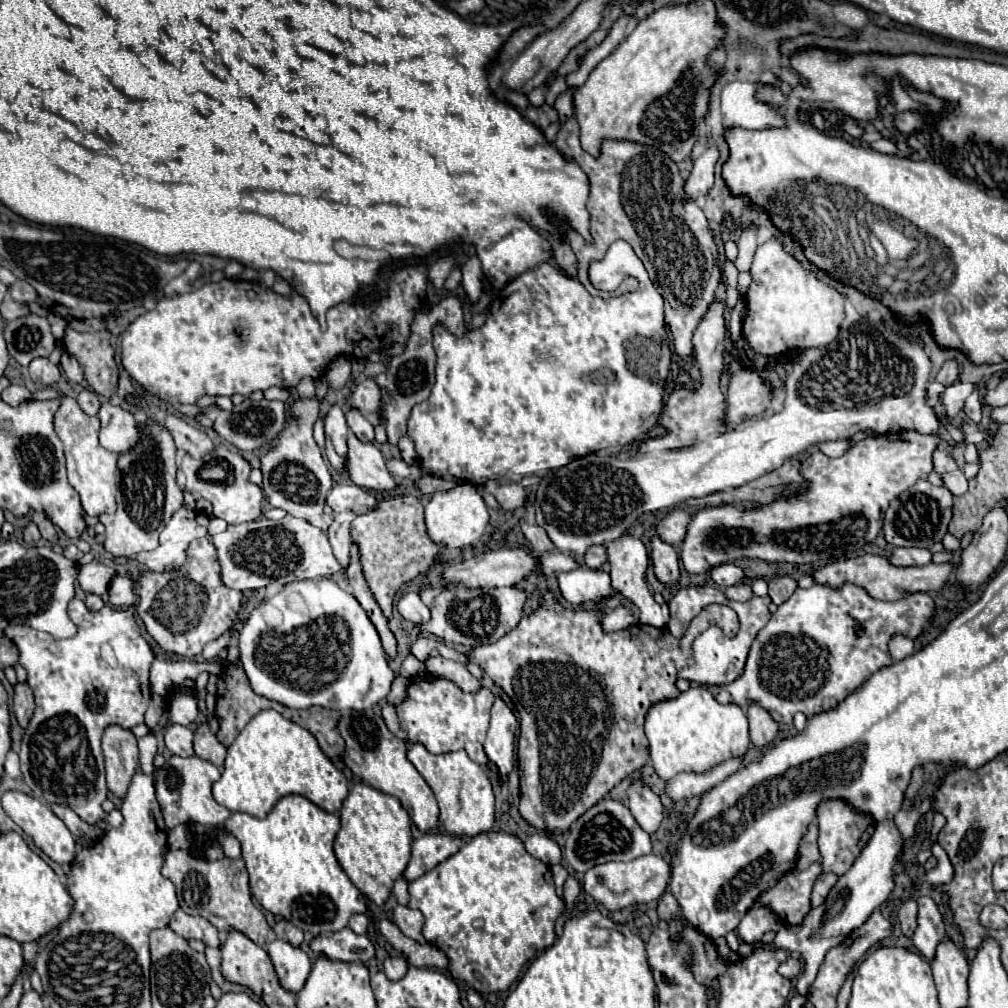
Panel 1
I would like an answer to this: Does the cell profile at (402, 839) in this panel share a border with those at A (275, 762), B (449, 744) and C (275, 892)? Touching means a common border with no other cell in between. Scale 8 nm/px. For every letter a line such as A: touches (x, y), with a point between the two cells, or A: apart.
A: touches (344, 798)
B: apart
C: touches (341, 865)

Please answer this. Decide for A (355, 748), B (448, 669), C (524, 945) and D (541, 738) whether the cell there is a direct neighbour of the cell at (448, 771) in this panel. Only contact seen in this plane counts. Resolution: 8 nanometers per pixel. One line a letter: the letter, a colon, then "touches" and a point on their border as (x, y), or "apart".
A: touches (427, 784)
B: apart
C: touches (483, 832)
D: apart

